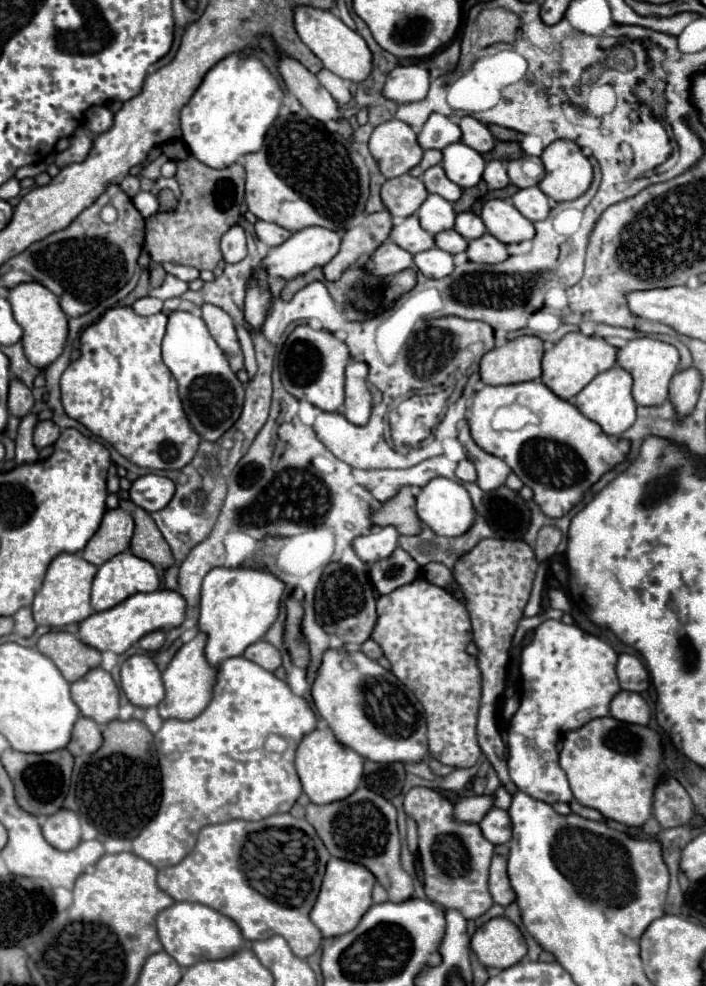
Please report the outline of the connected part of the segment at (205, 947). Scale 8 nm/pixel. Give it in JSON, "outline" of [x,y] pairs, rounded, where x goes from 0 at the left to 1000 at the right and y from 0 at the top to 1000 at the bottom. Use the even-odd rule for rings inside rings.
{"outline":[[[245,916],[242,920],[231,922],[222,932],[222,946],[225,954],[256,981],[268,981],[273,977],[290,975],[290,973],[316,973],[330,969],[333,965],[344,962],[347,952],[339,944],[339,940],[319,928],[307,926],[305,922],[285,918],[285,916]]]}

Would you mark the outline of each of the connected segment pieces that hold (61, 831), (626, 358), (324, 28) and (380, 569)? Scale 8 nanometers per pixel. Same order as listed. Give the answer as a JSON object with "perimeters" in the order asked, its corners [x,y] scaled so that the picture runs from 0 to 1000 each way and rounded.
{"perimeters":[[[[84,820],[61,835],[61,849],[84,863],[101,863],[115,855],[115,831],[101,820]]],[[[905,342],[891,346],[874,356],[874,370],[897,380],[897,405],[911,413],[931,413],[945,407],[945,395],[950,382],[962,376],[962,356],[939,346],[922,342]]],[[[421,7],[418,29],[426,42],[458,62],[458,68],[480,76],[483,80],[511,84],[520,80],[520,74],[525,74],[525,50],[520,50],[514,38],[500,29],[494,29],[475,13],[443,9],[443,7]]],[[[562,555],[559,561],[554,561],[554,565],[545,565],[542,569],[525,573],[525,589],[540,603],[588,589],[593,581],[593,571],[568,555]]]]}

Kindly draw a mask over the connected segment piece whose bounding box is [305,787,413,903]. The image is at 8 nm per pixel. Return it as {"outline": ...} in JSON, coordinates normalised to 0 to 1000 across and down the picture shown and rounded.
{"outline":[[[508,798],[500,806],[486,812],[475,812],[466,816],[438,814],[432,831],[446,839],[458,857],[463,857],[469,869],[508,875],[523,881],[531,887],[534,896],[542,898],[551,906],[551,914],[565,916],[585,908],[585,891],[568,879],[562,820],[554,812],[523,802],[520,798]]]}

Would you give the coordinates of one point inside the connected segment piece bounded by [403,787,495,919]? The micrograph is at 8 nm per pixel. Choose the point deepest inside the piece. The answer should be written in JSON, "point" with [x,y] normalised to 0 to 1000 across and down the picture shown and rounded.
{"point":[644,868]}

